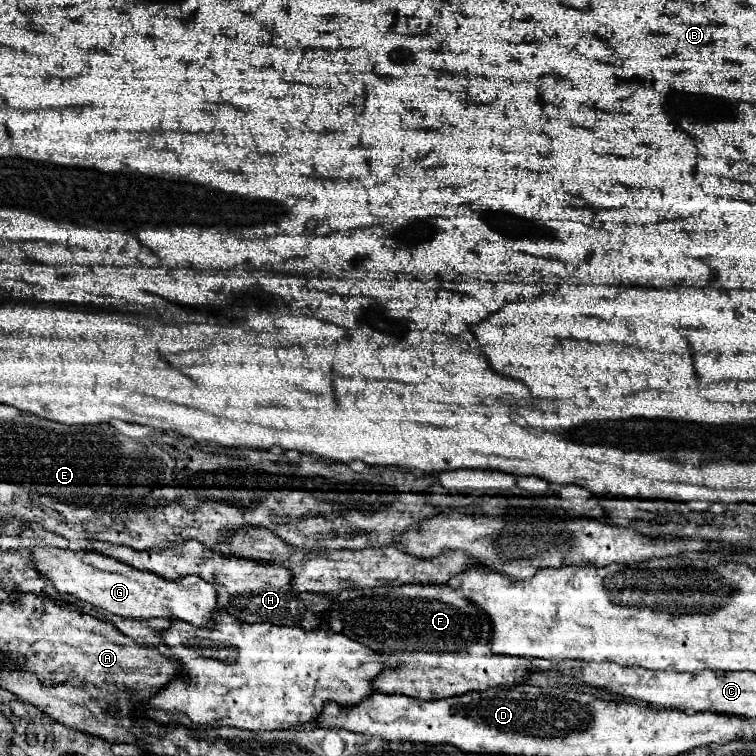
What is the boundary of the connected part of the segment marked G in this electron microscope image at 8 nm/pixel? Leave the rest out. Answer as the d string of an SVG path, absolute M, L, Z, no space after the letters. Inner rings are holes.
M36 547L30 553L32 561L38 565L40 573L60 591L74 595L94 607L100 607L108 613L132 619L180 619L196 627L212 625L212 615L220 609L216 603L214 585L202 581L200 577L182 577L178 581L166 581L154 573L138 571L118 559L100 555L100 553L74 553L68 549L54 547Z

